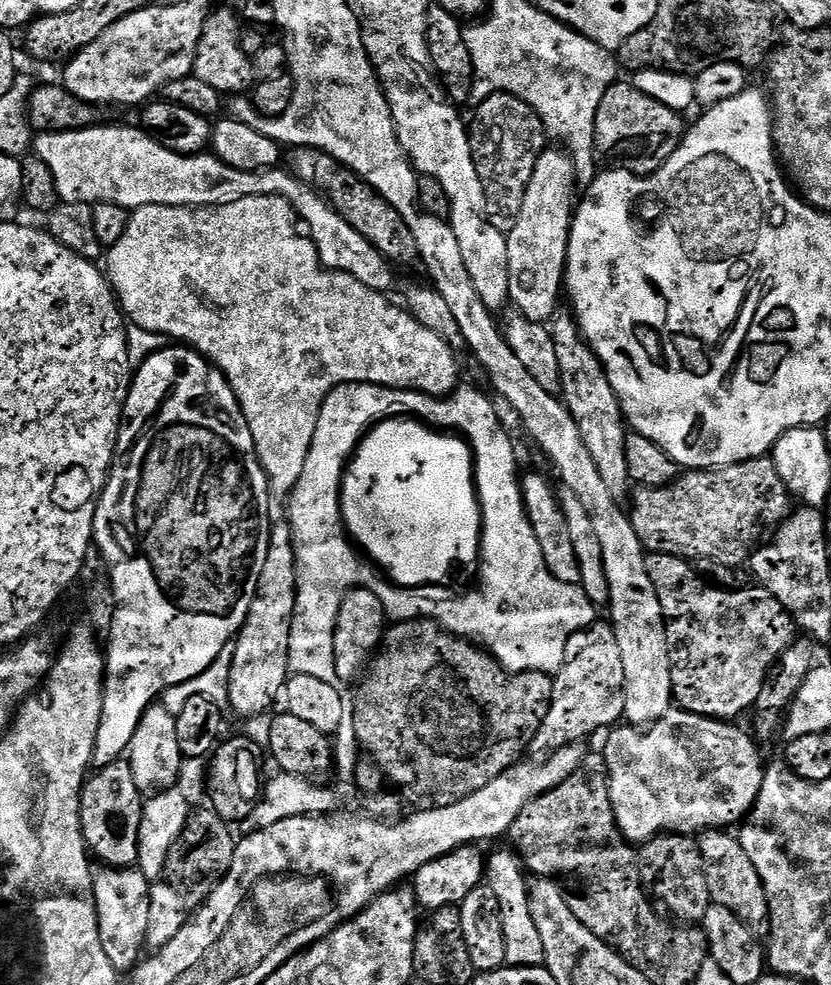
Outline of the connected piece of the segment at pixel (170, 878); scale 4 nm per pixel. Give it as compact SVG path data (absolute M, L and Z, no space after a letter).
M211 810L197 811L188 822L183 836L165 864L163 879L174 890L178 890L178 894L184 896L189 905L203 904L230 870L238 843L237 837L232 837L232 832L230 825Z

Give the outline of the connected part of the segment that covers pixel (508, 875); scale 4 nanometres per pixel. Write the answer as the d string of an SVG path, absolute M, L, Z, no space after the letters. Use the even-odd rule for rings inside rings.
M496 852L486 860L486 885L494 892L501 910L502 930L505 932L506 960L510 968L539 968L544 963L542 938L538 926L534 926L534 914L530 914L530 880L517 853Z

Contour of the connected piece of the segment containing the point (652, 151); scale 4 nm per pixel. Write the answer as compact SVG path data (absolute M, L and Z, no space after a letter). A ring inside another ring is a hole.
M617 82L602 94L594 122L594 150L601 165L612 170L632 172L641 178L652 175L678 150L686 131L685 117L654 102L631 82Z

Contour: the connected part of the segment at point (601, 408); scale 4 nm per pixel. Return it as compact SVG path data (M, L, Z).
M557 315L550 324L554 354L558 354L560 367L559 395L568 407L568 413L574 418L574 426L578 426L578 434L582 434L582 442L586 442L586 450L590 450L590 458L594 458L594 466L598 466L598 474L602 474L602 482L606 482L610 494L617 498L623 498L624 495L627 497L630 481L624 443L630 432L626 427L624 411L618 394L614 394L614 386L610 386L604 364L580 335L575 315L567 315Z

